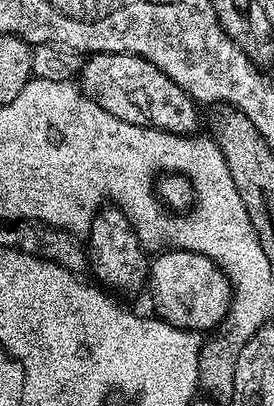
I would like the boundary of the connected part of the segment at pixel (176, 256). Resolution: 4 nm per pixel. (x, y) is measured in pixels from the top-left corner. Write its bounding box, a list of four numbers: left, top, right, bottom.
[146,248,232,334]

